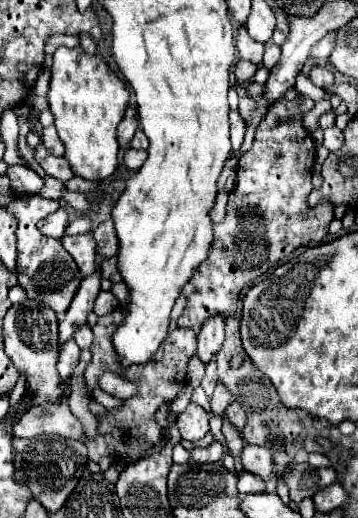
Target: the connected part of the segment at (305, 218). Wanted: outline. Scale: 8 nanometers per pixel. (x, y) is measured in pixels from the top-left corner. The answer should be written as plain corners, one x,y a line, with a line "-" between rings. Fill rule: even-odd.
308,97
296,101
280,99
268,107
266,117
256,127
252,149
238,161
238,179
228,197
226,219
214,223
214,247
210,247
210,255
198,271
194,271
190,283
182,287
182,295
188,303
176,321
178,327
198,331
212,313
232,315
244,287
252,285
298,247
322,243
328,235
328,225
334,219
334,205
326,199
316,207
308,205
316,145
302,117
312,107
314,101

